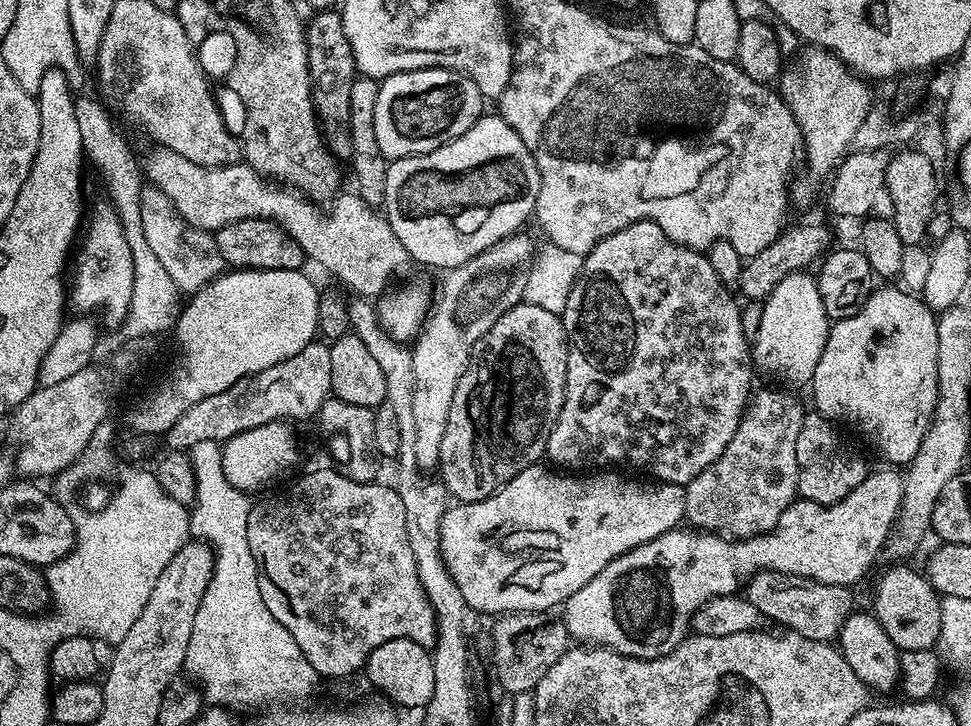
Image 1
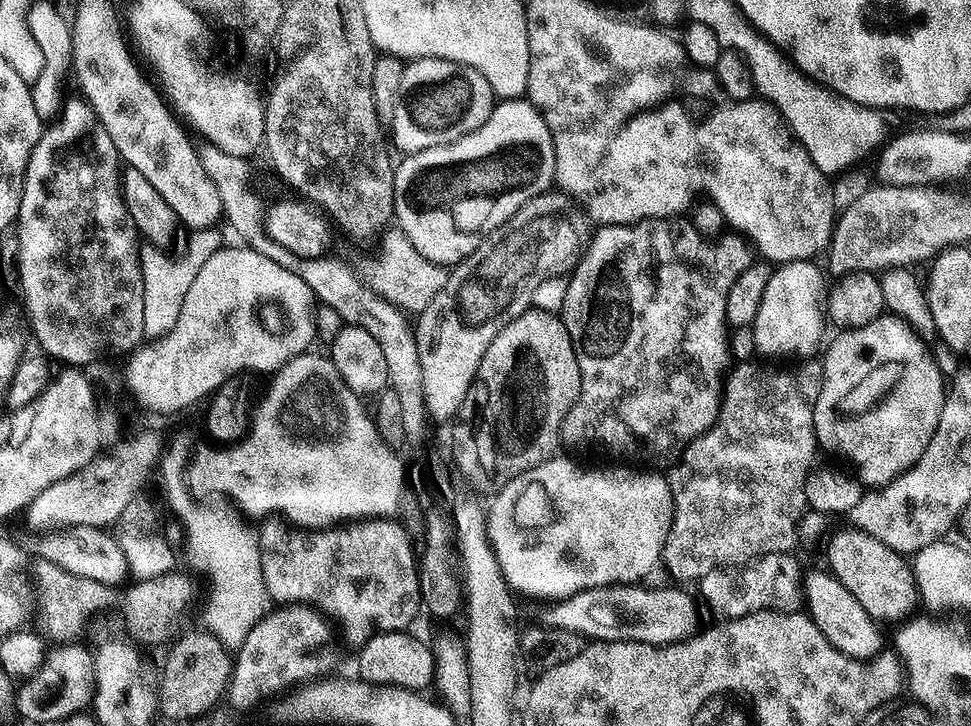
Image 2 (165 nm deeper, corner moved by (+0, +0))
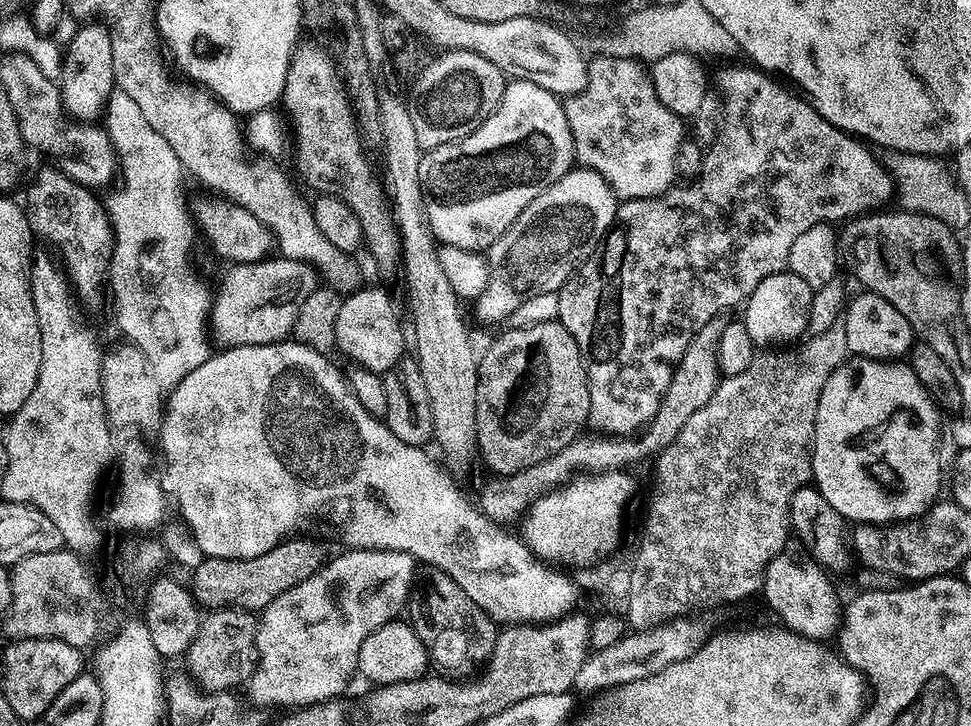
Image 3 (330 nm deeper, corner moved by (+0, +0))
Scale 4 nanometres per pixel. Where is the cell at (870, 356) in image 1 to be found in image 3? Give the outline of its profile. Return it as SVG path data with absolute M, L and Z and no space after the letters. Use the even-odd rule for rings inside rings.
M852 356L838 365L822 386L812 439L812 479L822 498L845 521L856 524L895 524L927 512L940 492L939 411L907 362Z

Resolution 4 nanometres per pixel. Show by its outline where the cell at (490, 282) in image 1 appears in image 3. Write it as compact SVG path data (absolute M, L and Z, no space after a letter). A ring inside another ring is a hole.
M573 167L558 182L554 182L486 250L488 262L488 281L486 288L474 301L476 316L484 324L500 324L507 321L526 302L526 298L534 298L534 294L558 292L573 272L589 259L592 251L597 248L604 235L613 227L618 216L618 198L612 189L598 174L589 168Z

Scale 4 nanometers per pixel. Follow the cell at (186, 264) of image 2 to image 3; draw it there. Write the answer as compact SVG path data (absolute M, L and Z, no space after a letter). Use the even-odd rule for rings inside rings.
M115 91L104 111L104 128L116 148L124 188L106 202L115 246L109 268L119 328L146 354L164 394L208 360L206 325L212 290L192 266L195 221L182 192L184 171L169 142L150 126L134 98Z

